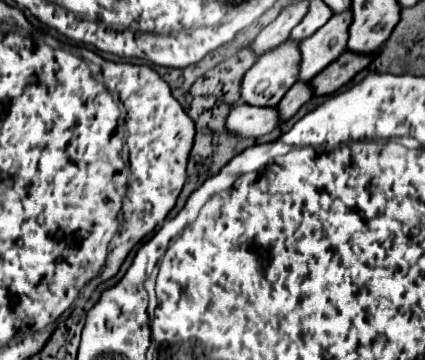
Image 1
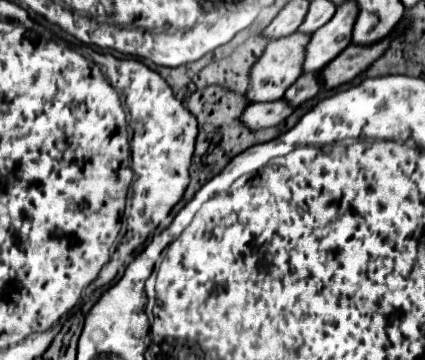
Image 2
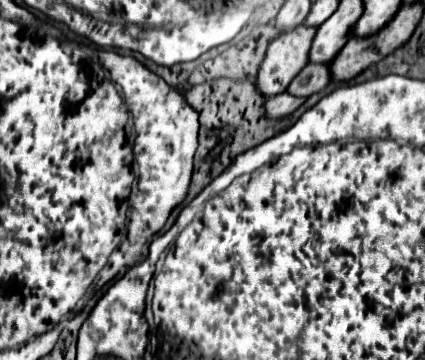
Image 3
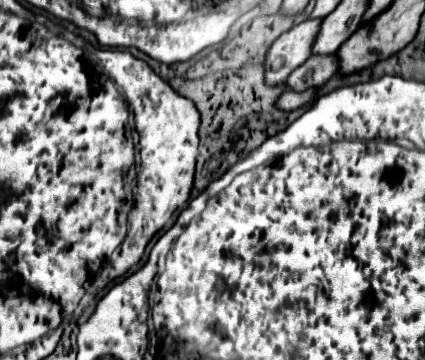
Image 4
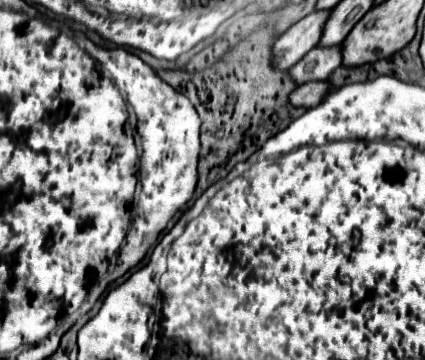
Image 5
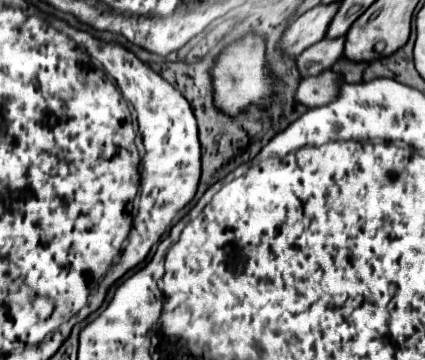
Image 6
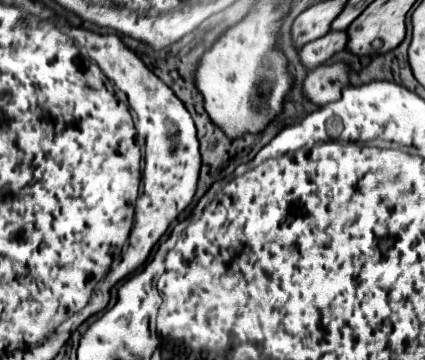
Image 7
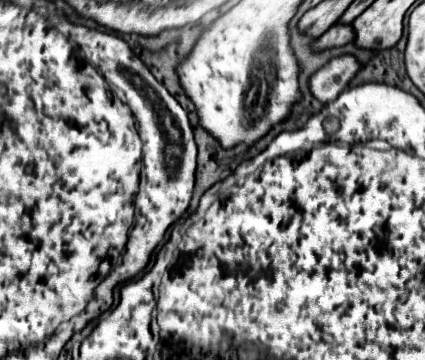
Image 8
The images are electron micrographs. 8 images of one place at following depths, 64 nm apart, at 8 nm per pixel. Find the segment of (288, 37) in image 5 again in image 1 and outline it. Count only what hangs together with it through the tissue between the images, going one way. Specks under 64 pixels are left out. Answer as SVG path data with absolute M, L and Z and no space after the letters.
M286 40L284 44L280 44L272 52L266 52L264 56L260 56L242 80L242 90L240 90L242 102L246 102L250 106L274 108L282 100L282 96L296 84L296 80L298 80L296 78L298 76L298 60L300 60L300 50L298 50L298 44L292 42L292 40Z

